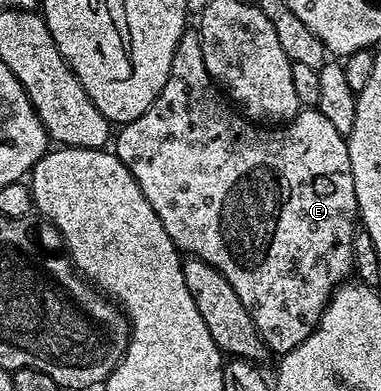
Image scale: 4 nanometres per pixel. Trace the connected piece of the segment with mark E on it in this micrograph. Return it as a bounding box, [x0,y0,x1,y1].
[113,29,359,353]

